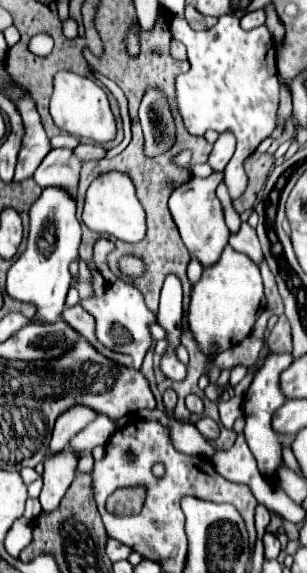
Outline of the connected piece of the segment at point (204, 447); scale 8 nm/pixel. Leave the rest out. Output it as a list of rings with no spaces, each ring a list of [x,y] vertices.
[[[160,409],[142,411],[142,417],[144,419],[158,419],[162,423],[166,423],[170,427],[174,445],[178,447],[178,451],[182,451],[186,455],[208,455],[208,457],[212,457],[216,453],[212,443],[208,439],[204,439],[194,425],[184,425],[184,423],[180,423],[176,419],[170,419]]]

